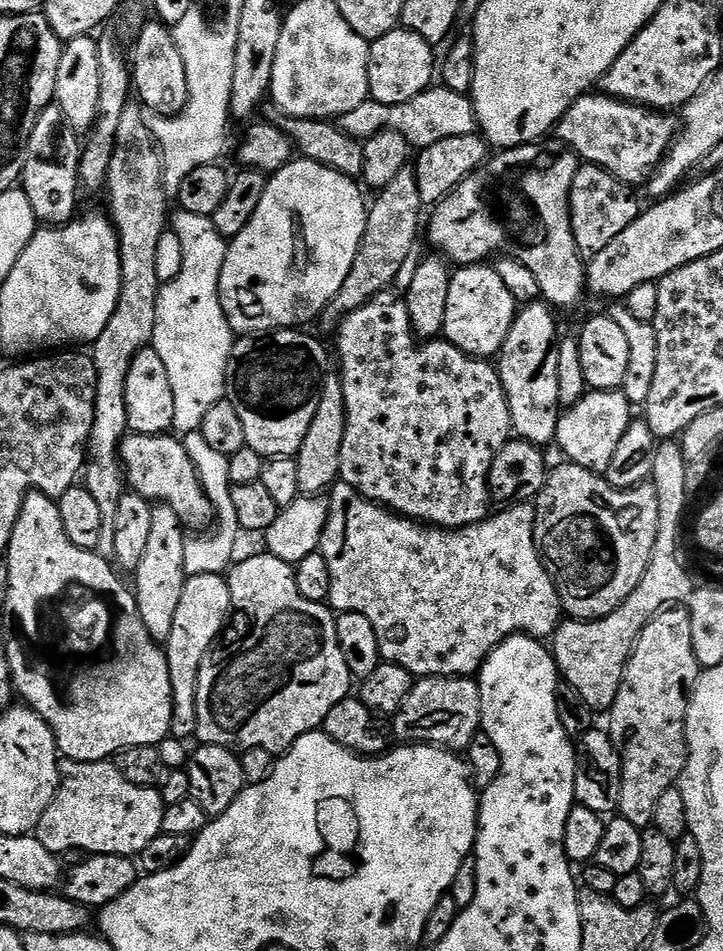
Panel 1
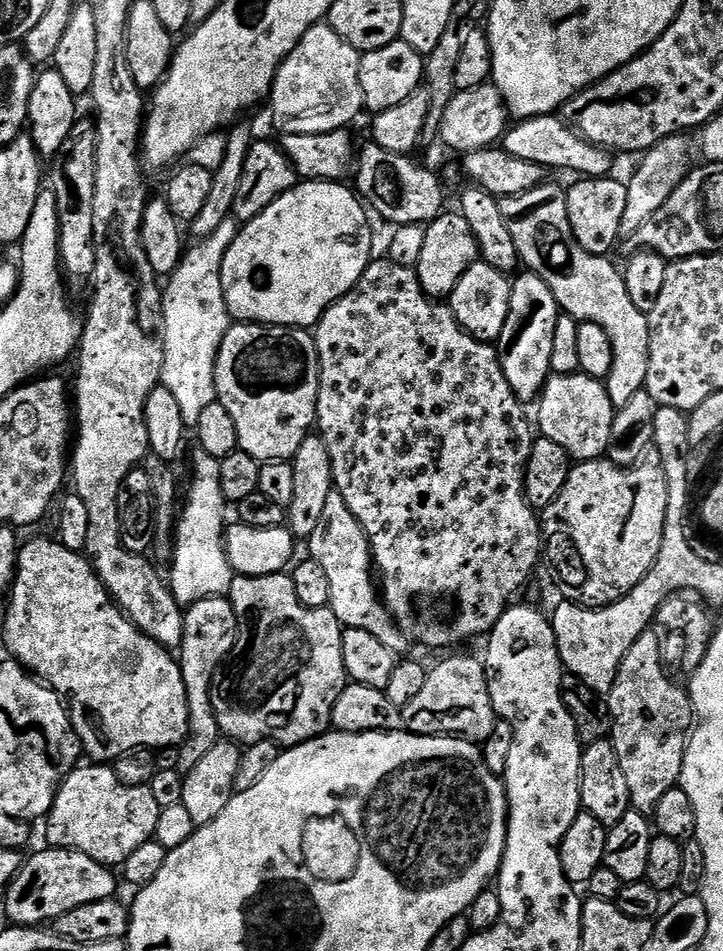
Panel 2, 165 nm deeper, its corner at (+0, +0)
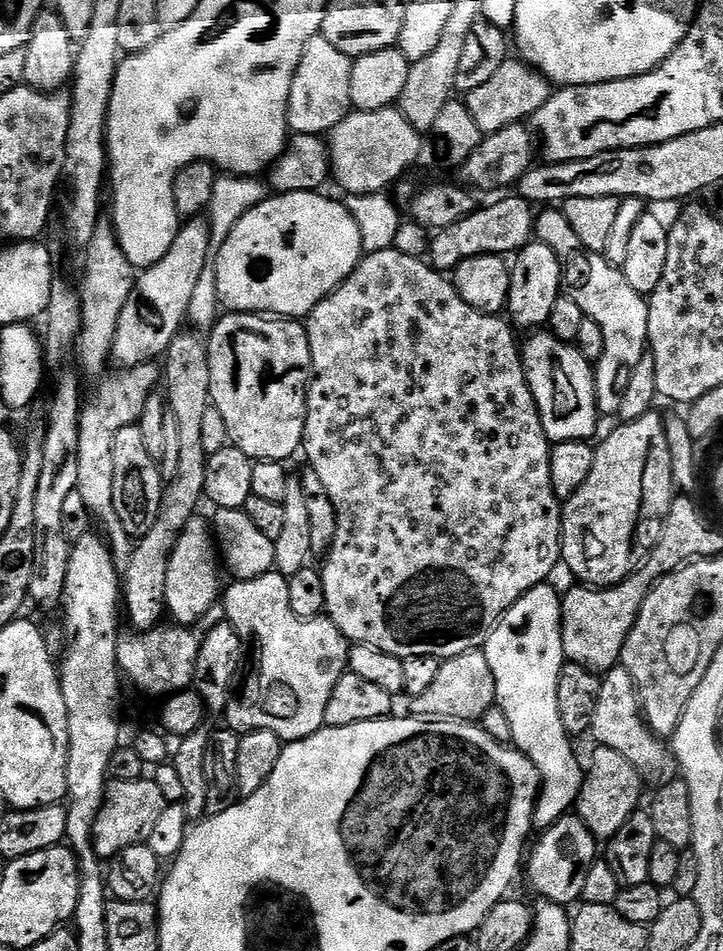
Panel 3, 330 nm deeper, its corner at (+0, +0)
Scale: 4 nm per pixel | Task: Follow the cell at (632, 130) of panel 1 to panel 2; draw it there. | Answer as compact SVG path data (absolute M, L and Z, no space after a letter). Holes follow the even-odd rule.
M559 115L535 116L529 120L513 123L502 137L502 147L514 158L522 158L522 162L534 162L546 170L561 168L564 172L577 172L580 178L607 176L613 170L613 153L607 148L599 148L581 136L568 121Z

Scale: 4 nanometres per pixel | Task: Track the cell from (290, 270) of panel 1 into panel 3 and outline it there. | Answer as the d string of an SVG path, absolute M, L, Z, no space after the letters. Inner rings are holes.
M272 194L234 226L214 261L218 294L225 309L304 318L355 270L364 252L359 224L345 203L320 195L324 194Z

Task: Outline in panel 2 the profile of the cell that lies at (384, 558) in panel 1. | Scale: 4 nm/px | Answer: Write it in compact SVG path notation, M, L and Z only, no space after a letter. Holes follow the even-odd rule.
M333 490L330 498L326 498L326 507L322 519L314 534L306 541L311 559L326 570L326 579L330 582L330 598L328 607L338 618L344 628L367 630L374 634L378 642L390 646L394 653L403 653L404 647L409 647L410 641L396 626L396 621L382 603L381 593L378 591L377 581L374 579L374 565L372 563L372 548L368 545L368 535L362 530L358 518L350 514L344 499L339 492Z

